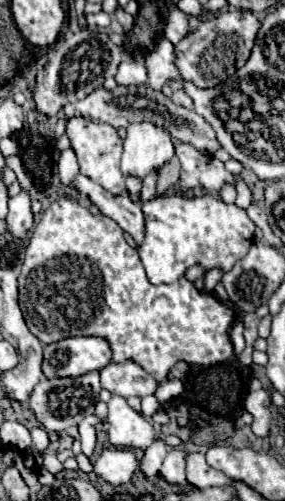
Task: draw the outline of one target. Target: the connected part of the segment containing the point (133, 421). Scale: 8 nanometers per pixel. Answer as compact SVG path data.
M113 394L107 406L109 406L107 434L109 434L109 442L115 448L145 450L155 440L153 426L137 410L133 410L123 396Z

